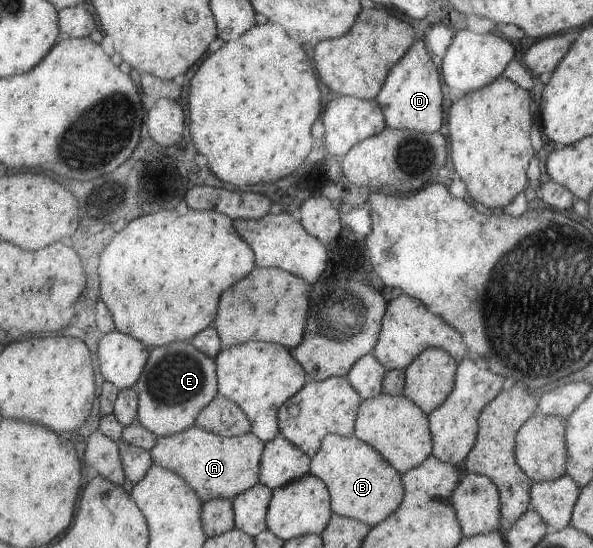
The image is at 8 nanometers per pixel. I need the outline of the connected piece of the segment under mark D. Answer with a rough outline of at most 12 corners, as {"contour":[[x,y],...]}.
{"contour":[[415,40],[375,98],[386,127],[442,124],[440,74]]}

